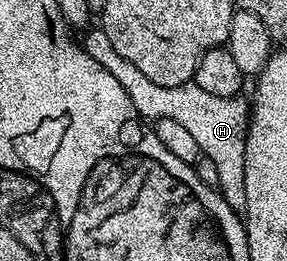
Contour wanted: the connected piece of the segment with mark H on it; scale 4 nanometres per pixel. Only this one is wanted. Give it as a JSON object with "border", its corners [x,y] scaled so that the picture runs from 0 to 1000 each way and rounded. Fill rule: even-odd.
{"border":[[[321,100],[289,126],[286,176],[328,238],[369,253],[425,345],[453,360],[453,391],[467,421],[481,421],[491,452],[516,467],[540,467],[564,452],[599,452],[690,544],[697,590],[732,605],[760,648],[760,732],[780,747],[794,785],[843,820],[857,805],[857,529],[864,525],[864,464],[871,456],[871,398],[847,364],[805,368],[801,375],[756,375],[704,345],[676,314],[634,330],[551,330],[551,314],[523,314],[467,238],[439,238],[411,192],[369,146],[359,103]],[[296,134],[296,138],[293,138]]]}

